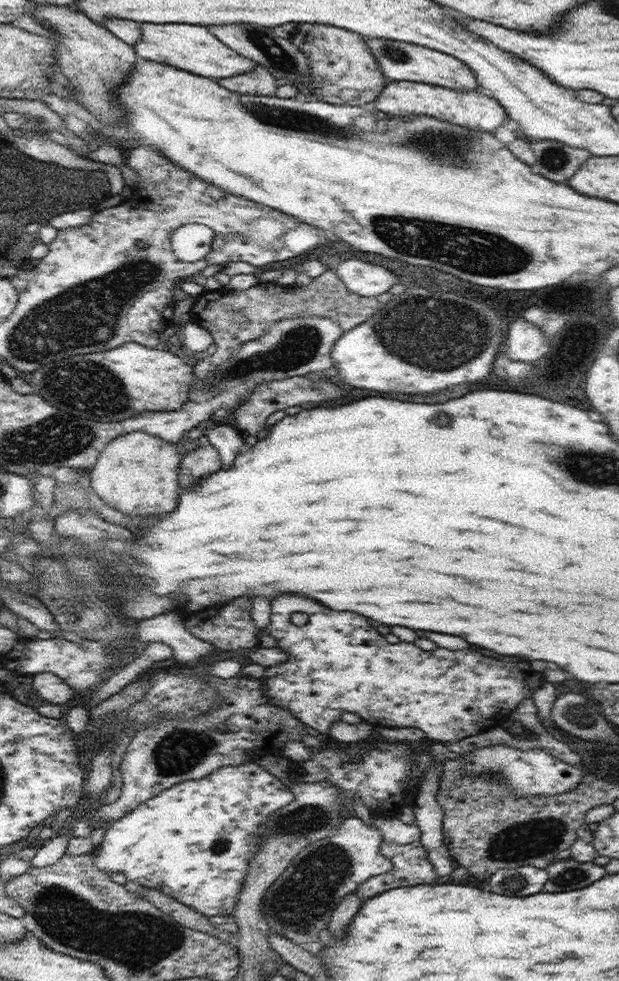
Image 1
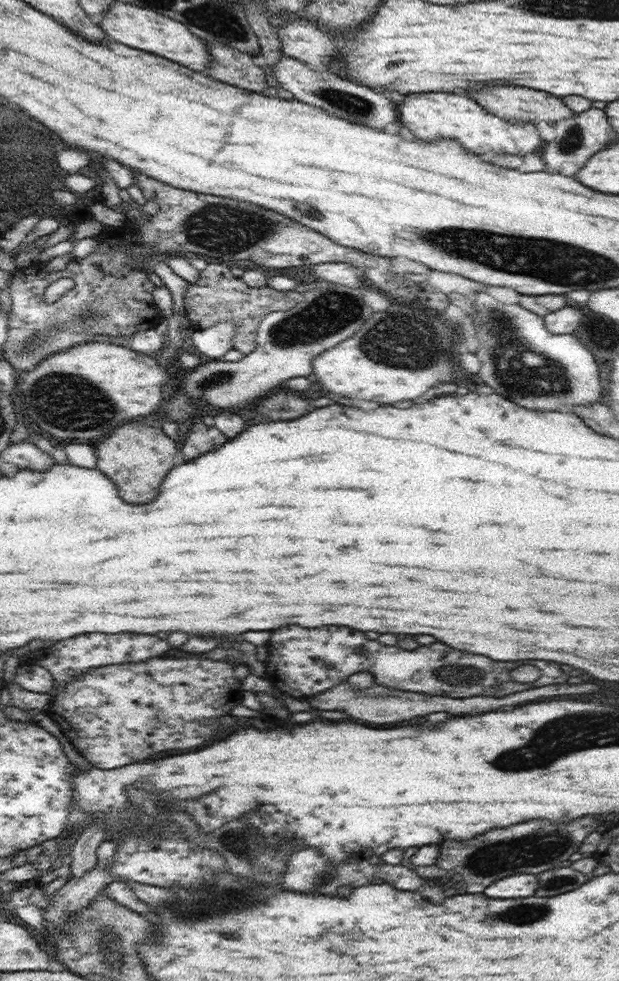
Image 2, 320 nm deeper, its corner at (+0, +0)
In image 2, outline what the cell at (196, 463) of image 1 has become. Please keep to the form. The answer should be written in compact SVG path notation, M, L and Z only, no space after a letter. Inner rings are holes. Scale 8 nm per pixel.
M200 419L190 422L189 432L190 436L186 436L182 450L180 450L184 454L184 460L192 460L200 454L206 454L208 450L214 450L228 440L221 430L215 426L207 426Z

